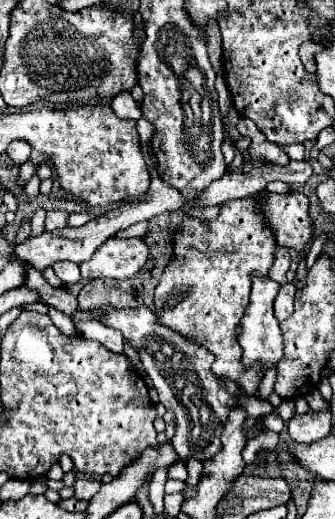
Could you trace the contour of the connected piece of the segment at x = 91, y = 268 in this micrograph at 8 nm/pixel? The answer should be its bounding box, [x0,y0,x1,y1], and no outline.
[81,237,147,281]

